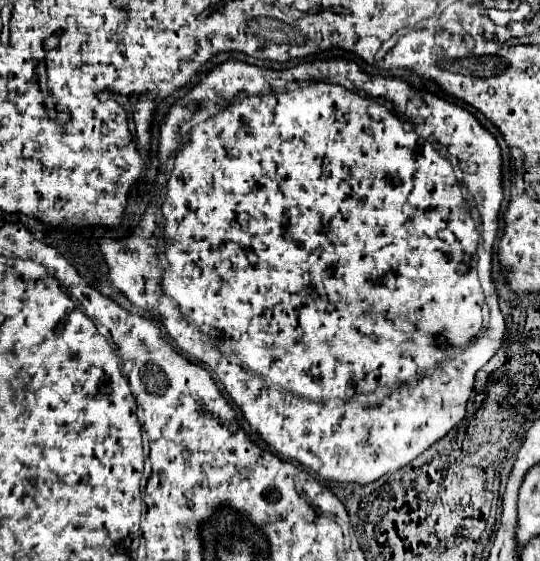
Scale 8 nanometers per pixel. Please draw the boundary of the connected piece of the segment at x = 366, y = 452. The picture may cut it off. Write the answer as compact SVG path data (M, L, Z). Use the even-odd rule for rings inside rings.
M315 59L315 61L309 61L309 63L307 63L307 61L305 61L305 63L299 63L299 65L293 65L293 67L289 67L289 69L283 69L283 71L273 71L273 69L259 69L259 67L255 67L255 65L247 65L247 63L241 63L241 61L225 61L225 63L221 63L221 65L217 65L217 67L215 67L215 69L213 69L213 71L211 71L211 73L209 73L209 75L207 75L207 77L205 77L205 79L203 79L203 81L201 81L201 83L199 83L199 85L195 85L195 87L193 87L193 89L191 89L191 91L189 91L189 93L187 93L187 95L185 95L185 97L183 97L183 99L181 99L181 101L177 101L177 103L175 103L175 105L173 105L173 107L171 107L171 109L169 109L169 113L167 113L167 117L165 117L165 121L163 121L163 125L161 125L161 137L159 137L159 157L161 157L161 163L163 163L163 167L171 167L171 163L167 163L167 161L165 161L165 157L167 157L167 159L171 159L171 157L173 157L173 155L175 155L175 169L173 169L173 173L171 173L171 179L169 179L169 183L167 183L167 197L165 197L165 203L163 203L163 207L161 207L161 209L159 209L159 205L151 205L151 207L149 207L149 209L147 209L147 213L145 213L145 215L143 215L143 219L141 219L141 223L139 223L139 227L137 227L137 231L133 231L133 233L137 233L137 237L135 237L135 239L139 239L139 241L123 241L123 239L103 239L103 241L105 241L105 243L103 243L103 245L105 245L105 247L101 247L101 253L103 253L103 257L105 257L105 261L107 261L107 265L109 265L109 279L111 279L111 283L113 283L113 285L115 285L115 287L117 287L117 289L119 289L119 291L121 291L121 293L123 293L123 295L125 295L125 297L127 297L127 299L129 299L129 301L131 301L131 303L133 303L133 305L135 305L135 307L141 307L141 309L145 309L145 311L153 311L153 315L157 315L157 317L159 317L159 315L161 315L161 321L163 321L163 327L165 327L165 329L167 329L167 331L169 331L169 335L171 335L171 337L173 337L173 341L175 341L175 343L177 343L177 347L179 347L179 349L181 349L181 351L183 351L183 353L185 353L185 355L189 355L189 357L193 357L193 359L199 359L199 361L203 361L203 363L205 363L205 365L207 365L207 367L209 367L209 369L213 369L213 371L215 371L215 375L217 375L217 377L219 377L219 379L221 379L221 383L223 383L223 385L225 385L225 391L227 391L227 393L229 393L229 395L231 395L231 399L233 399L233 401L235 401L235 405L237 405L237 407L239 407L239 409L241 409L241 411L243 411L243 415L245 415L245 419L247 419L247 421L249 421L249 425L251 425L251 427L253 427L253 431L257 431L257 433L259 433L259 435L261 435L261 437L263 437L263 439L265 439L265 441L267 441L267 443L269 443L269 445L271 445L271 447L273 447L273 449L275 449L275 451L277 451L277 453L279 453L279 455L283 455L283 457L287 457L287 459L295 459L295 461L299 461L299 463L301 463L301 465L303 465L303 467L305 467L305 469L311 469L311 471L315 471L315 473L317 473L317 475L321 475L321 477L325 477L325 479L333 479L333 481L347 481L347 483L359 483L359 485L365 485L365 483L373 483L373 481L377 481L377 479L379 479L379 477L381 477L381 475L385 475L385 473L389 473L389 471L397 471L397 469L401 469L401 467L403 467L403 465L407 465L407 463L411 463L411 461L413 461L413 459L415 459L415 457L417 457L417 455L421 455L421 453L423 453L423 451L427 451L427 449L429 449L429 447L431 447L431 445L433 445L433 443L437 443L437 441L439 441L439 439L441 439L441 437L443 437L443 435L445 435L445 433L449 433L449 431L451 431L451 429L453 429L453 427L455 427L455 425L457 425L457 423L461 423L461 421L463 421L463 422L462 422L462 423L465 423L465 421L467 421L467 417L469 417L469 413L468 413L468 411L467 411L467 406L466 406L466 416L465 416L465 405L467 405L467 403L468 403L468 402L473 402L473 401L471 401L471 398L472 398L472 399L473 399L473 387L475 387L475 377L477 377L477 375L479 375L479 371L481 371L481 369L483 369L483 365L485 365L485 363L487 363L487 361L491 361L491 359L493 359L493 355L495 355L495 351L499 351L499 349L501 349L501 345L503 345L503 344L502 344L502 343L503 343L503 339L504 339L504 335L505 335L505 321L503 321L503 315L501 315L501 311L499 311L499 307L497 307L497 293L495 293L495 287L493 287L493 281L491 281L491 249L493 249L493 241L495 241L495 237L497 237L497 231L499 231L499 225L497 225L497 215L499 215L499 207L501 207L501 201L503 201L503 189L501 189L501 151L499 151L499 145L497 145L497 141L495 141L495 137L493 137L493 135L491 135L491 133L489 133L489 131L487 131L487 129L483 129L483 127L481 127L481 123L479 123L479 121L477 121L477 119L475 119L475 117L473 117L473 115L471 115L471 113L469 113L469 111L465 111L465 109L461 109L461 107L457 107L457 105L455 105L455 103L449 103L449 101L445 101L445 99L441 99L441 97L437 97L437 95L433 95L433 93L427 93L427 91L421 91L421 93L419 93L419 91L417 91L417 89L413 89L413 87L411 87L411 85L407 85L407 83L405 83L405 81L401 81L401 79L393 79L393 77L371 77L371 75L365 75L365 73L363 73L363 71L361 71L361 69L359 69L359 67L357 67L357 65L355 65L355 63L353 63L353 61L347 61L347 59L329 59L329 61L323 61L323 59ZM335 77L345 77L345 79L347 79L347 81L351 81L351 85L353 85L353 87L355 87L355 89L357 89L357 91L361 91L361 93L365 93L365 95L367 95L367 97L361 97L361 95L359 95L359 93L351 93L351 91L345 91L345 87L341 87L341 85L329 85L329 81L333 81L333 79L335 79ZM287 81L323 81L323 83L311 83L311 85L307 85L307 87L299 87L299 89L295 89L295 91L287 91L287 93L281 93L281 95L273 95L273 93L277 93L277 91L279 91L279 89L283 89L283 87L285 87L285 83L287 83ZM261 89L265 89L265 91L273 91L273 93L267 93L267 95L259 95L259 93L261 93ZM379 97L381 97L381 99L385 99L385 101L389 101L389 103L391 103L391 105L393 105L393 109L395 109L395 111L397 111L397 115L399 115L399 117L401 117L401 119L403 119L403 121L401 121L401 119L399 119L399 117L397 117L397 115L395 115L395 113L391 113L391 111L389 111L389 109L385 109L385 107L383 107L383 105L379 105L379 103L377 103L377 99L379 99ZM205 101L213 101L213 103L217 103L217 107L219 107L219 109L223 109L223 111L221 111L221 113L217 113L217 115L215 115L215 117L213 117L213 119L207 119L207 121L203 121L203 123L199 123L199 125L197 125L197 127L193 127L193 129L191 129L191 131L189 131L189 133L187 133L187 137L185 137L185 141L183 141L183 147L181 147L181 149L179 149L179 151L177 151L177 143L175 143L175 133L177 133L177 131L179 131L179 129L181 129L181 127L183 127L183 125L185 125L185 123L189 123L189 121L191 121L191 117L193 117L193 113L197 113L197 111L199 111L199 109L201 109L201 107L203 107L203 105L205 105ZM435 145L441 145L441 147L445 147L445 149L447 149L447 153L449 153L449 155L451 155L451 157L455 157L455 159L457 159L457 161L459 161L459 167L461 167L461 171L463 171L463 179L461 179L461 185L463 185L463 189L465 189L465 191L467 191L467 195L469 195L469 197L471 197L471 199L473 199L473 201L475 201L475 205L477 205L477 209L479 209L479 221L481 221L481 241L479 241L479 229L477 229L477 223L475 223L475 221L473 221L473 217L471 217L471 211L469 211L469 205L467 205L467 201L465 201L465 199L463 199L463 193L461 193L461 189L459 189L459 183L457 183L457 177L455 177L455 173L453 173L453 165L451 165L451 161L449 161L449 159L447 159L447 157L445 157L445 155L443 155L443 153L441 153L441 151L437 151L437 149L435 149ZM483 291L485 291L485 295L487 295L487 299L485 299L485 307L487 307L487 319L485 319L485 325L484 325L484 321L483 321L483 316L482 316L482 307L483 307ZM171 297L173 297L173 299L175 299L175 301L177 301L177 303L179 303L179 309L181 309L181 313L183 313L183 315L185 315L185 317L187 317L187 319L189 319L189 321L193 321L193 323L195 323L195 325L197 325L197 327L199 327L199 329L201 329L201 331L199 331L199 329L195 329L195 327L193 327L193 325L177 325L177 323L179 323L179 311L177 311L177 305L175 305L175 301L173 301L173 299L171 299ZM229 357L235 357L235 359L239 359L239 361L243 361L243 363L245 363L245 365L247 365L247 367L249 367L249 369L251 369L251 371L255 371L255 373L257 373L257 375L261 375L261 377L263 377L263 378L261 378L261 377L259 377L259 376L257 376L257 375L251 375L251 371L247 371L247 367L245 367L245 365L243 365L243 363L239 363L239 361L235 361L235 359L229 359Z

